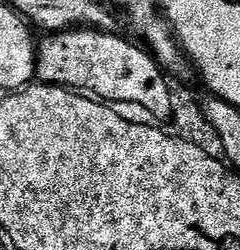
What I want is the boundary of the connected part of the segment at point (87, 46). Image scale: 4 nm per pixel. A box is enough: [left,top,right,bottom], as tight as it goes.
[36,28,174,121]

